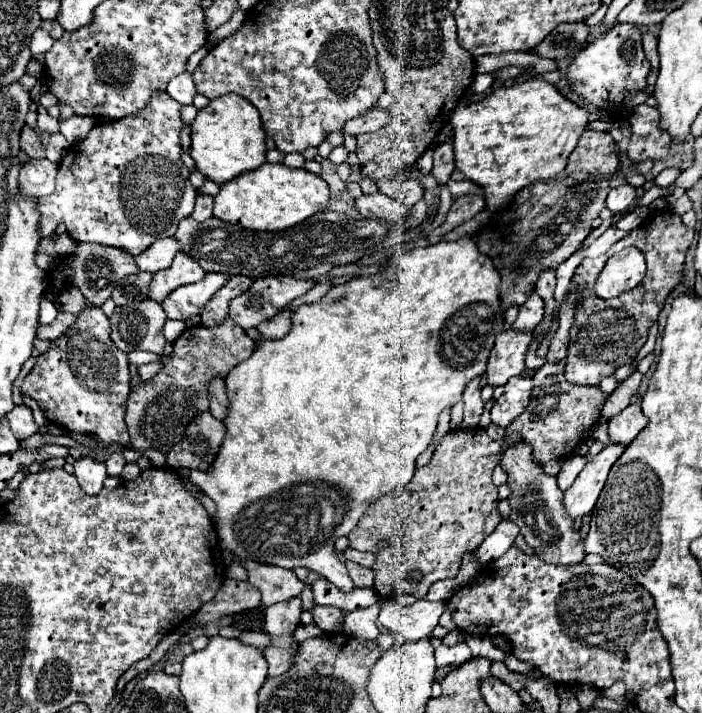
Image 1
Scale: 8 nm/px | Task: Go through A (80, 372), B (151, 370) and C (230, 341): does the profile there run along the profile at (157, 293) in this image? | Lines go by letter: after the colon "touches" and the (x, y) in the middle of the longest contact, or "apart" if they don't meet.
A: apart
B: apart
C: apart

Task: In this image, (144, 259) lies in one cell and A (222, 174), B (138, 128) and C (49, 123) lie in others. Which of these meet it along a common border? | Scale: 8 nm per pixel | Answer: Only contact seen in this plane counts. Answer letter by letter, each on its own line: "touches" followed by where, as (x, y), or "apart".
A: apart
B: touches (153, 243)
C: apart

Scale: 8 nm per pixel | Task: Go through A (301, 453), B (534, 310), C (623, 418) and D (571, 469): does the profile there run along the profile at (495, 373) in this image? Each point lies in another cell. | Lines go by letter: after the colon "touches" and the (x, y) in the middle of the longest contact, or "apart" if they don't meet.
A: touches (491, 349)
B: touches (521, 330)
C: apart
D: apart

